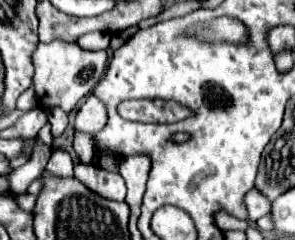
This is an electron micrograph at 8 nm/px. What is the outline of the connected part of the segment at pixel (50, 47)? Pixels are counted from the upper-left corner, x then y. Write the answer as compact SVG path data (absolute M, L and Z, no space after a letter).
M54 40L50 44L38 46L36 56L34 56L34 68L36 68L34 90L36 90L38 104L44 110L58 106L68 114L100 82L100 78L104 76L104 72L108 68L108 54L104 50L92 52L92 50L82 50L78 44Z

